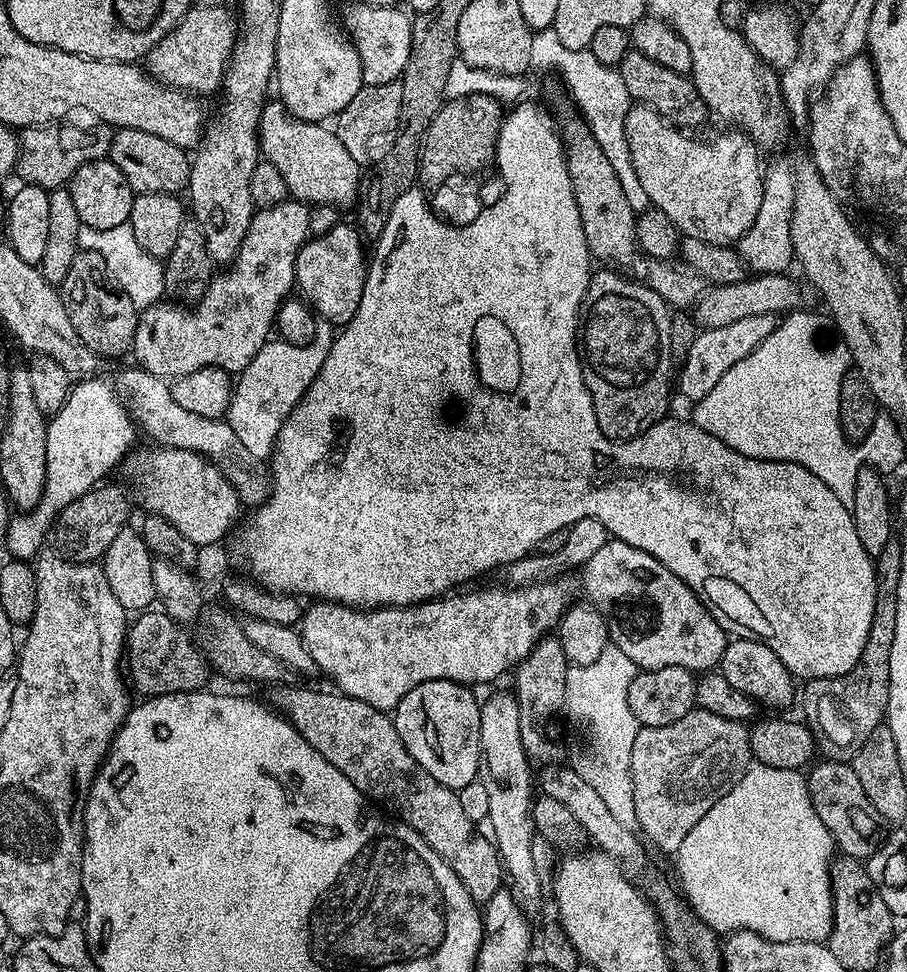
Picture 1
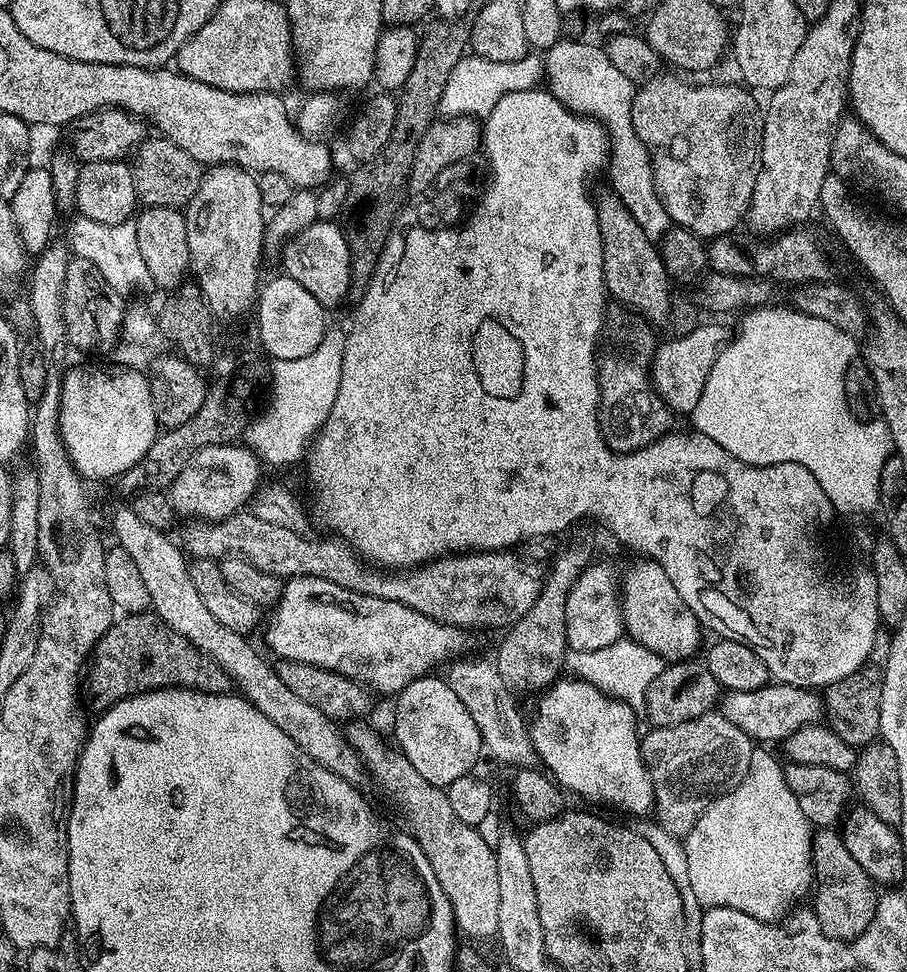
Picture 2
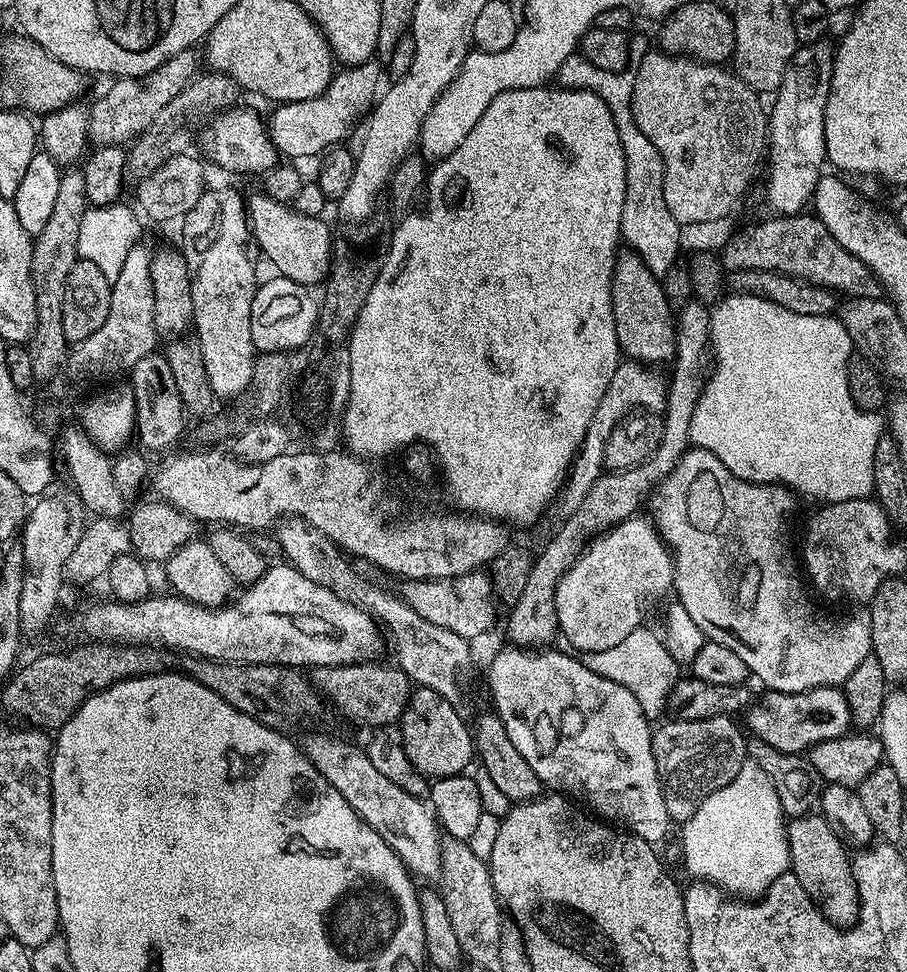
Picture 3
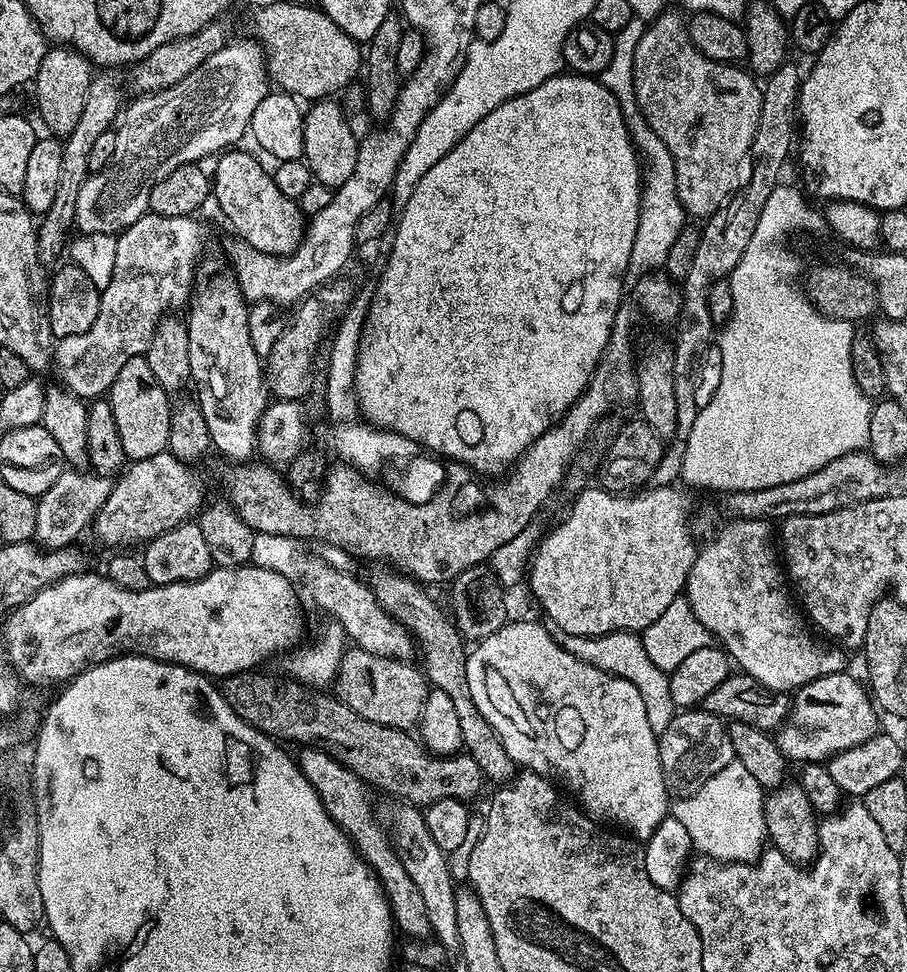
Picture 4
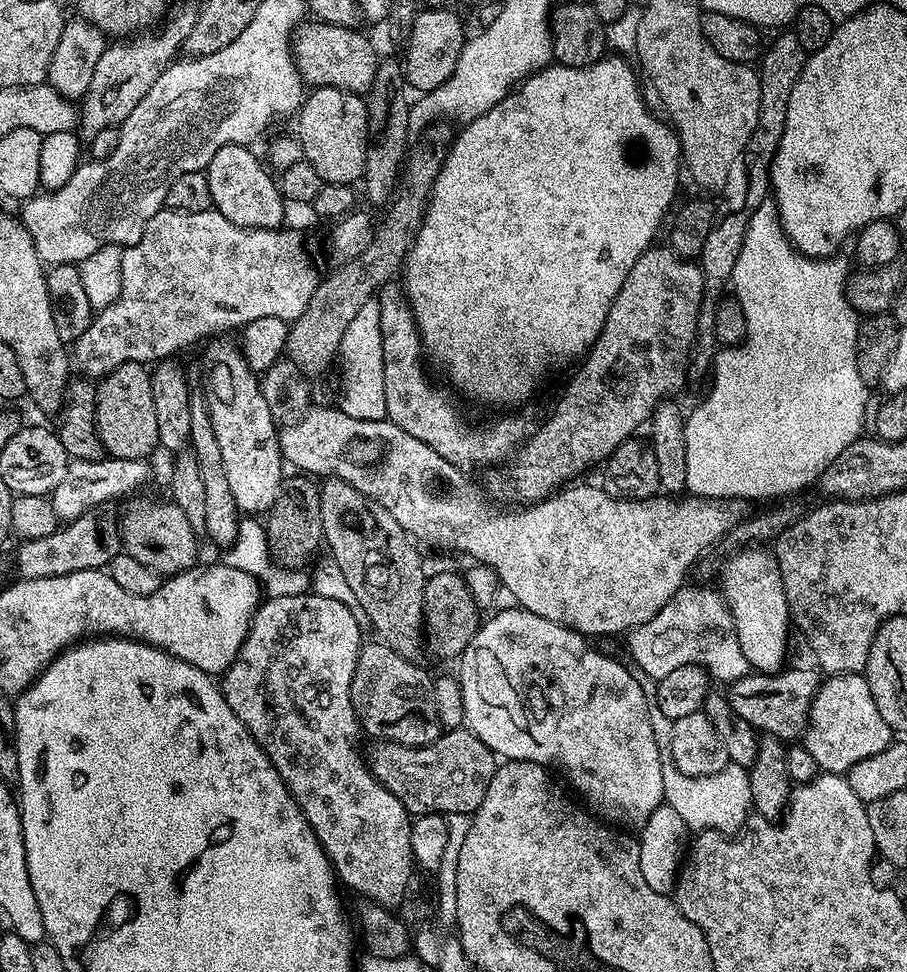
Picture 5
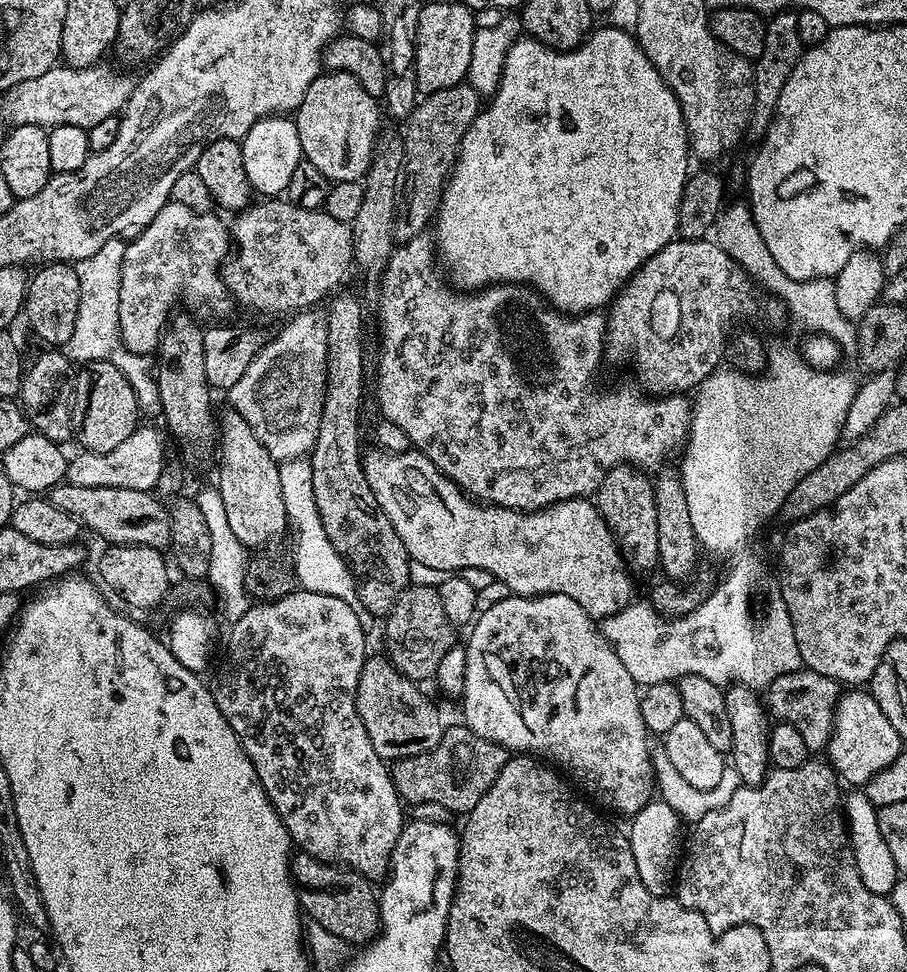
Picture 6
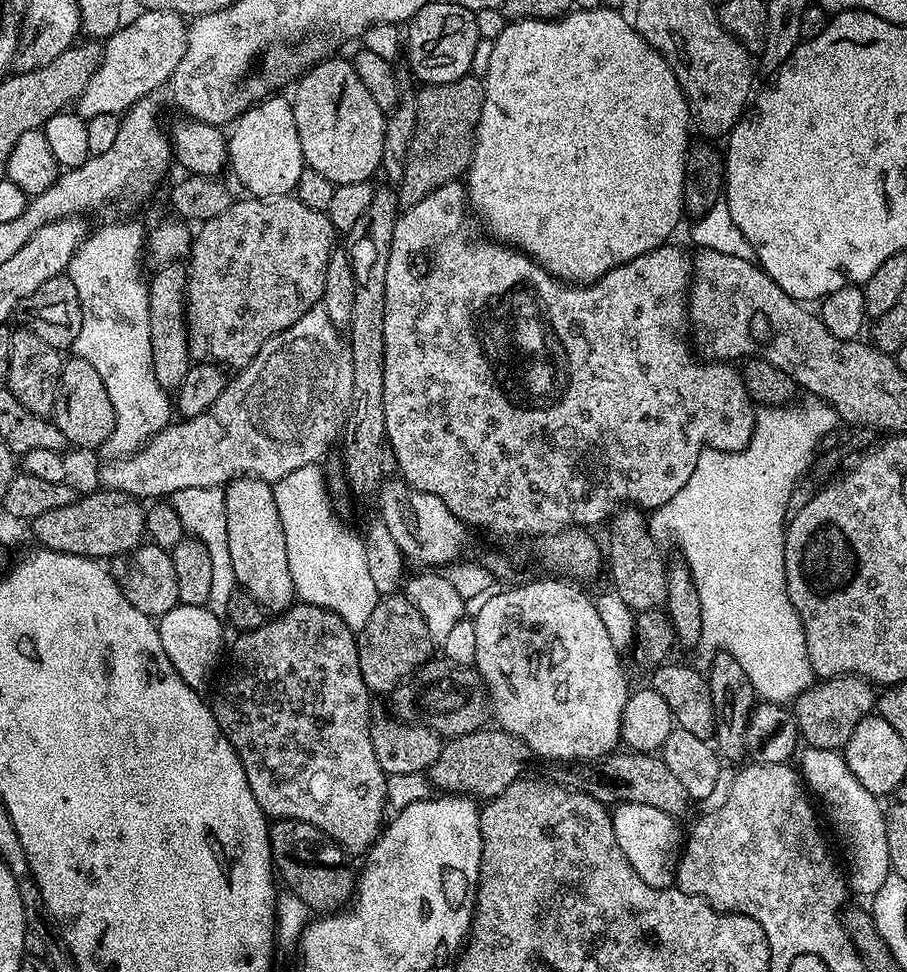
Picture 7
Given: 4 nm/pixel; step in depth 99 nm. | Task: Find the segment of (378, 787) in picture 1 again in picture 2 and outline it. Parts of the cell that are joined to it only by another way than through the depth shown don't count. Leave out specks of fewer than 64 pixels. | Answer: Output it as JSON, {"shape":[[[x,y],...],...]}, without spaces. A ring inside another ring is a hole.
{"shape":[[[352,722],[347,725],[346,735],[348,743],[364,759],[364,766],[370,780],[373,780],[396,803],[397,810],[408,819],[407,827],[411,835],[415,836],[416,841],[422,846],[426,858],[430,858],[430,866],[434,866],[438,884],[442,886],[446,898],[450,898],[459,931],[463,935],[465,932],[469,936],[465,937],[472,942],[493,939],[498,930],[498,862],[493,845],[489,841],[488,844],[484,841],[479,827],[462,822],[458,814],[454,814],[445,789],[439,788],[434,782],[426,782],[426,778],[422,778],[422,774],[418,774],[418,770],[410,766],[403,752],[397,750],[391,743],[388,745],[374,729],[367,728],[364,722]]]}

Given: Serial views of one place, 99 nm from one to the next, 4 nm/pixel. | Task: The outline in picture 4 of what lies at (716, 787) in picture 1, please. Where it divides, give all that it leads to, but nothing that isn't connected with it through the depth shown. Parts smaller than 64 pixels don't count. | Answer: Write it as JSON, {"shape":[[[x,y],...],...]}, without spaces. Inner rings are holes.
{"shape":[[[703,710],[677,711],[670,726],[666,726],[666,730],[659,733],[658,739],[664,780],[673,793],[680,792],[676,794],[696,792],[698,786],[706,782],[706,778],[714,778],[718,770],[736,759],[728,724],[721,717]]]}

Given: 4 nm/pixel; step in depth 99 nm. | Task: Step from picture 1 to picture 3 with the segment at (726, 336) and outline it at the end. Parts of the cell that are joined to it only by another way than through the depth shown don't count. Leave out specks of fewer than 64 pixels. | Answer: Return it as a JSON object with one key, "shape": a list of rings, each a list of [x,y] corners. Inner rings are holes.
{"shape":[[[621,359],[614,370],[614,378],[610,378],[610,386],[606,386],[606,394],[602,394],[602,402],[598,402],[598,410],[594,410],[594,418],[590,418],[590,426],[582,438],[580,449],[576,451],[576,457],[572,459],[568,475],[556,494],[554,512],[556,508],[557,521],[563,522],[567,516],[574,514],[574,510],[582,506],[582,498],[586,498],[590,486],[598,482],[604,468],[604,451],[617,424],[633,410],[643,410],[648,414],[663,413],[668,401],[668,386],[663,375],[655,376],[652,372],[655,371],[641,364],[639,360]]]}

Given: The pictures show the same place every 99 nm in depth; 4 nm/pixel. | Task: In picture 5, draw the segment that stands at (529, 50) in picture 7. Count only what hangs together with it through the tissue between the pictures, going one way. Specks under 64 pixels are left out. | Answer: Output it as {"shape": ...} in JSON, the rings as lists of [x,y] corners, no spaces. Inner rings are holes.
{"shape":[[[606,54],[598,62],[581,68],[553,62],[529,76],[505,100],[498,102],[494,110],[463,125],[459,129],[460,137],[453,144],[451,141],[444,165],[432,187],[432,195],[428,197],[428,209],[416,231],[408,258],[402,265],[402,287],[420,330],[427,359],[444,368],[448,375],[447,383],[457,393],[465,392],[470,399],[485,400],[488,404],[520,404],[530,399],[536,388],[536,376],[556,363],[579,361],[592,347],[606,322],[606,314],[610,314],[610,306],[614,306],[614,298],[618,298],[618,290],[622,290],[622,282],[626,282],[626,274],[630,274],[634,262],[638,262],[638,258],[653,247],[655,240],[652,239],[680,184],[682,153],[675,128],[663,119],[660,121],[644,105],[644,96],[636,81],[637,69],[632,69],[627,62],[623,55],[617,54]]]}

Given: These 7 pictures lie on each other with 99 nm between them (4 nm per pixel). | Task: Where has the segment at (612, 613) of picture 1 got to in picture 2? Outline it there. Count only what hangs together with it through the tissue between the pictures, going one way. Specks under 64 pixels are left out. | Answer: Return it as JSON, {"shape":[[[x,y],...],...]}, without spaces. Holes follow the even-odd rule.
{"shape":[[[640,558],[637,561],[637,564],[630,565],[625,572],[622,572],[622,591],[619,593],[627,639],[646,646],[646,650],[654,650],[654,654],[658,654],[665,662],[695,657],[696,651],[700,648],[702,625],[694,614],[694,610],[690,610],[690,606],[686,606],[686,602],[682,602],[682,598],[678,598],[678,590],[674,590],[674,582],[670,582],[670,578],[666,578],[666,570],[661,564],[647,558]]]}

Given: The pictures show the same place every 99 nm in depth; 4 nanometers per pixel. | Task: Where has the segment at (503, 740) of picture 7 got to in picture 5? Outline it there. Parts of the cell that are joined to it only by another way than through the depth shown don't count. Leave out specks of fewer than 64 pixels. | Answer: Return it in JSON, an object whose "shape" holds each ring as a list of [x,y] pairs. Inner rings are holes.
{"shape":[[[467,726],[445,731],[433,744],[417,748],[389,740],[377,740],[369,745],[369,748],[366,748],[368,768],[378,783],[386,786],[386,790],[390,790],[390,794],[394,794],[398,802],[402,802],[402,806],[412,818],[437,814],[447,817],[475,812],[478,806],[482,806],[486,798],[486,786],[490,786],[490,778],[494,778],[498,767],[496,753],[491,752],[486,742],[482,742],[482,738],[475,736]]]}

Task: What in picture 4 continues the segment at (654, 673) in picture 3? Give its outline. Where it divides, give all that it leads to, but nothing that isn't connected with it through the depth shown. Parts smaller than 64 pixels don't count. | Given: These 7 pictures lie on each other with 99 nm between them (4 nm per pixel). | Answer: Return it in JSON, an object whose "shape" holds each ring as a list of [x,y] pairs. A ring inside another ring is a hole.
{"shape":[[[549,623],[547,629],[566,651],[574,654],[582,662],[598,666],[618,678],[626,678],[626,682],[633,684],[638,689],[638,694],[642,694],[642,702],[646,705],[646,718],[650,718],[650,730],[659,734],[666,730],[666,726],[670,726],[678,709],[670,698],[669,673],[654,666],[650,654],[646,654],[643,639],[637,633],[611,632],[601,636],[575,636],[574,634],[566,634],[566,630],[562,630],[553,623]]]}

